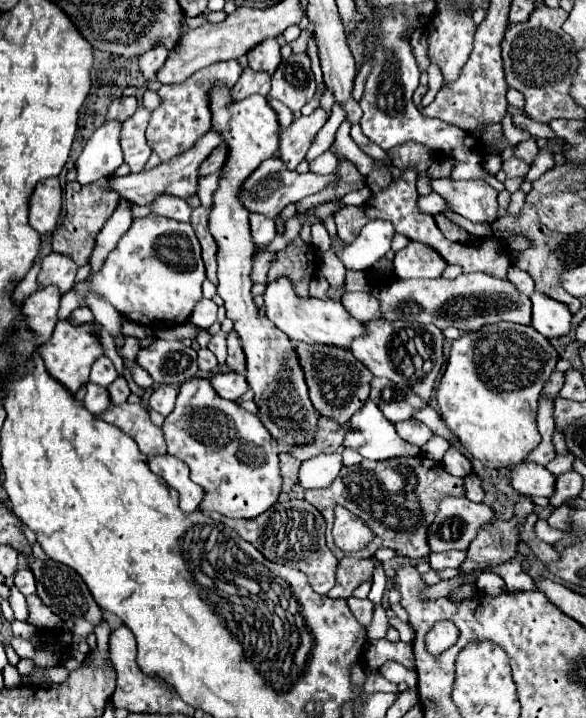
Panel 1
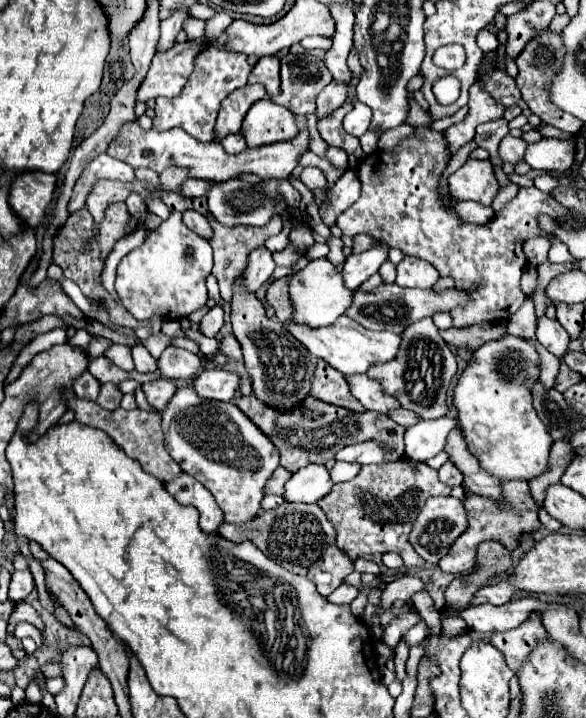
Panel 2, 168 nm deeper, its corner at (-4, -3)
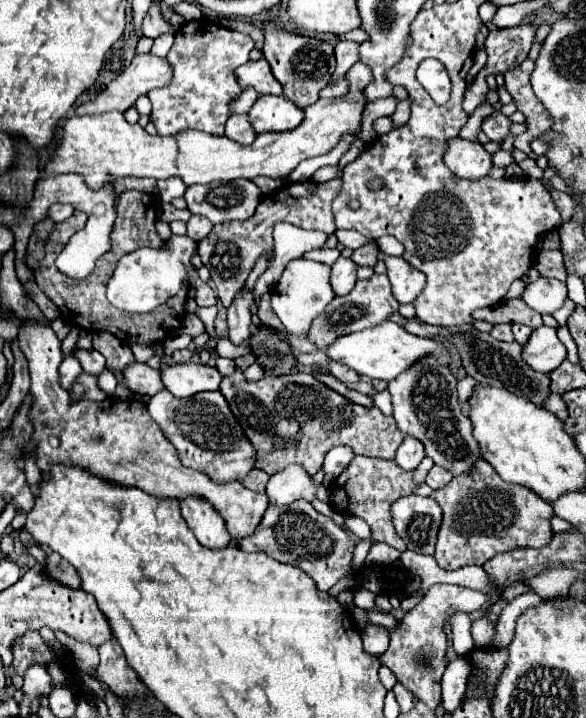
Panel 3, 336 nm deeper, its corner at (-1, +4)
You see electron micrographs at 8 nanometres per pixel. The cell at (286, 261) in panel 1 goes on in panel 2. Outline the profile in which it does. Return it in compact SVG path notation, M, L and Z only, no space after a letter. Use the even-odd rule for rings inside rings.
M292 274L276 280L274 284L268 286L268 294L266 294L266 302L276 310L276 318L280 322L286 322L292 314L292 306L288 306L288 280L290 278Z

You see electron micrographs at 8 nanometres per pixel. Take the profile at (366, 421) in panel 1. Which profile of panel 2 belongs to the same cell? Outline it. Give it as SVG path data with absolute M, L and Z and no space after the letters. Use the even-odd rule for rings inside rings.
M354 444L348 448L342 448L340 452L336 452L336 460L338 462L356 462L360 466L364 464L372 464L372 462L386 462L388 456L388 448L382 448L378 444Z

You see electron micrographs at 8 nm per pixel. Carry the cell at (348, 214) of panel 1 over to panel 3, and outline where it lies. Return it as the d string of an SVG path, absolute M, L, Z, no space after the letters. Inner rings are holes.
M369 241L369 243L365 243L363 247L355 249L353 255L351 255L351 259L353 259L359 267L363 267L363 265L373 267L373 265L377 263L377 253L379 253L377 243L375 243L375 241Z

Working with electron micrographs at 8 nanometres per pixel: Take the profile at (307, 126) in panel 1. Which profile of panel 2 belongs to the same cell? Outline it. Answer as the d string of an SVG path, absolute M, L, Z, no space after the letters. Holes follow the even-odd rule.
M332 80L318 96L316 100L316 116L324 116L334 112L336 108L340 108L348 98L348 84L346 82L336 82Z

